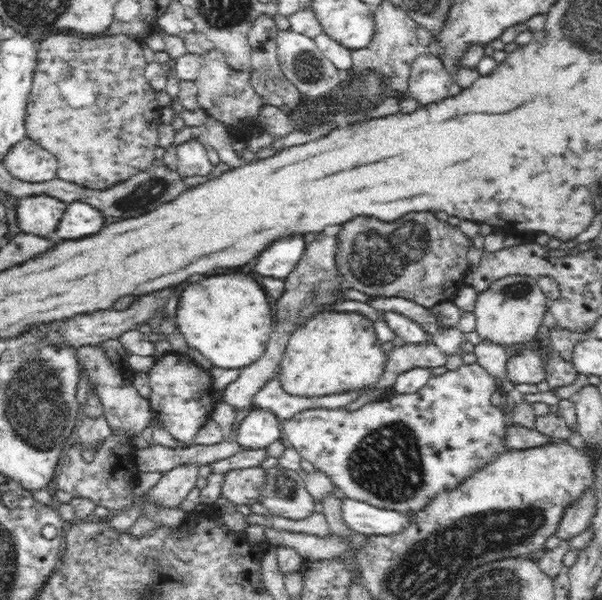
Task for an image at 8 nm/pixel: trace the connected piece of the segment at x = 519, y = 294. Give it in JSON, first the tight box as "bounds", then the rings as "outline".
{"bounds":[472,275,549,347],"outline":[[[518,275],[498,279],[477,295],[472,311],[476,317],[475,331],[483,341],[501,347],[512,347],[517,343],[531,341],[543,323],[543,315],[549,307],[549,301],[539,287],[537,278]]]}

